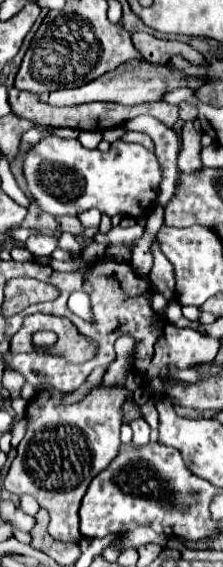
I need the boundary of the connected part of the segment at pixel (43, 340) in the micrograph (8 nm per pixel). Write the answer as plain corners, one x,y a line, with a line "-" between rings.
39,331
33,335
33,341
39,347
47,347
47,345
53,345
57,341
57,335
53,331

